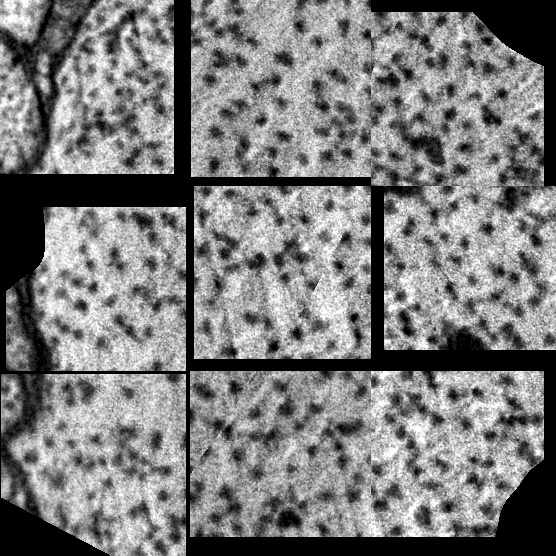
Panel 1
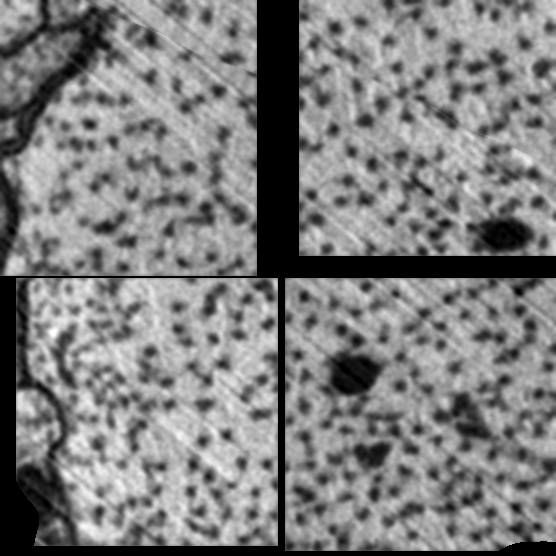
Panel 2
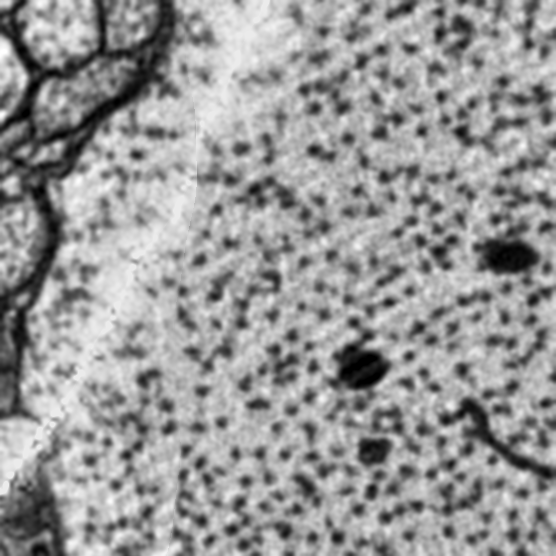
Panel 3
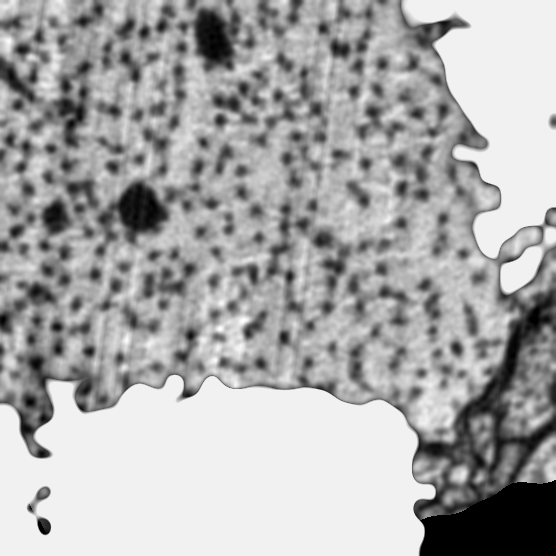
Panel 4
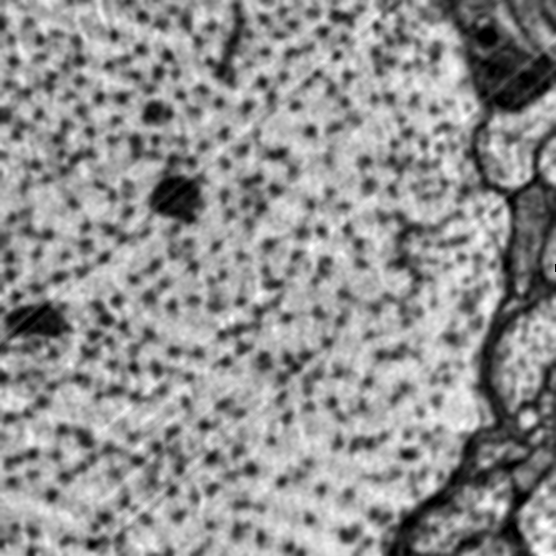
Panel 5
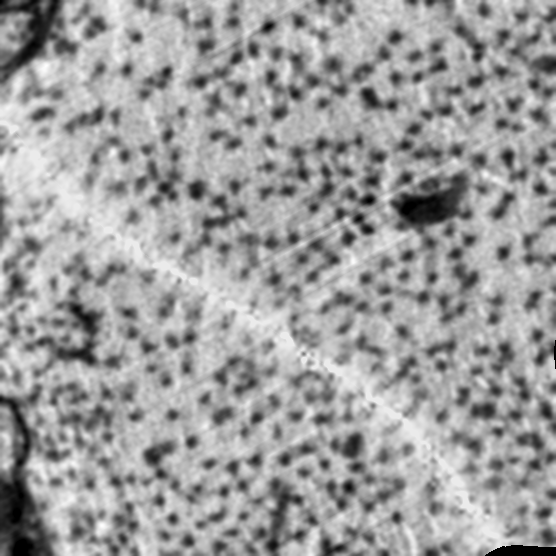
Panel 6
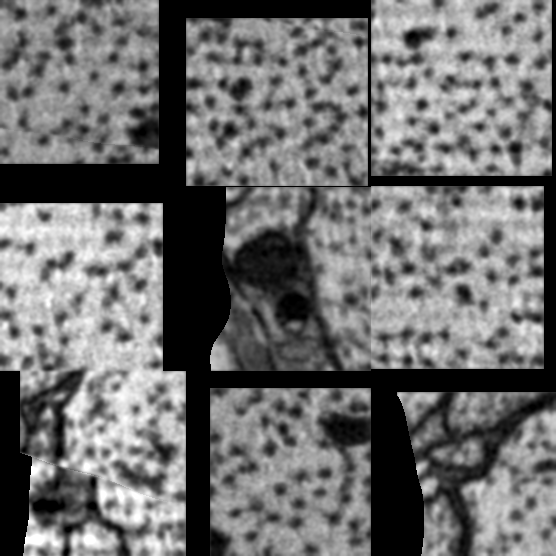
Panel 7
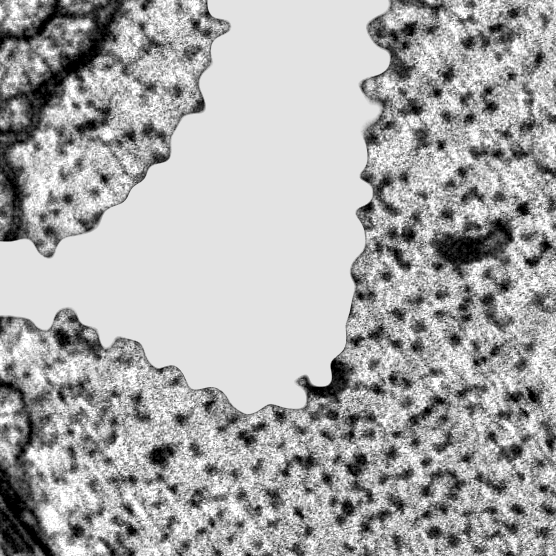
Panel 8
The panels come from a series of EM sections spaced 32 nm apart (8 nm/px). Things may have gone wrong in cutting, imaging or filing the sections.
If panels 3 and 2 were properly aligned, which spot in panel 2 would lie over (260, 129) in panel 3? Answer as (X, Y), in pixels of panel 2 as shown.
(205, 147)

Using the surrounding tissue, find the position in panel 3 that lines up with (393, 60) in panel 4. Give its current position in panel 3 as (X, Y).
(440, 86)

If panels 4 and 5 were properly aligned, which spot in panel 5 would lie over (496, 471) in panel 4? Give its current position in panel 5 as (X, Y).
(536, 453)

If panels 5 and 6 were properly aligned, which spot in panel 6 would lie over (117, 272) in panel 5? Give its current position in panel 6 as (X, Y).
(351, 264)

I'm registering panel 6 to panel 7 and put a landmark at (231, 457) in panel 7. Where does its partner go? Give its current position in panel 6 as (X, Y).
(311, 254)

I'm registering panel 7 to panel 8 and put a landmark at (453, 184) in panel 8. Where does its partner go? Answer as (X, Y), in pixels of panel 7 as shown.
(492, 345)

